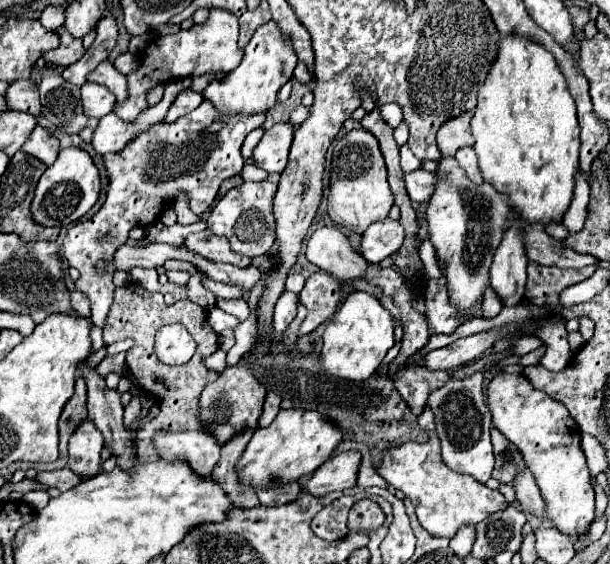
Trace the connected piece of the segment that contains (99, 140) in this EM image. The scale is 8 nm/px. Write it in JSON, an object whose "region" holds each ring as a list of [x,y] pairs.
{"region":[[[190,79],[168,81],[162,101],[140,111],[140,115],[134,121],[122,121],[114,111],[108,113],[106,117],[102,117],[96,131],[94,131],[94,137],[92,137],[94,149],[98,153],[118,153],[118,151],[122,151],[140,133],[150,129],[150,125],[156,125],[166,117],[166,113],[168,113],[170,105],[174,103],[178,91],[186,89],[186,85],[190,85]]]}

